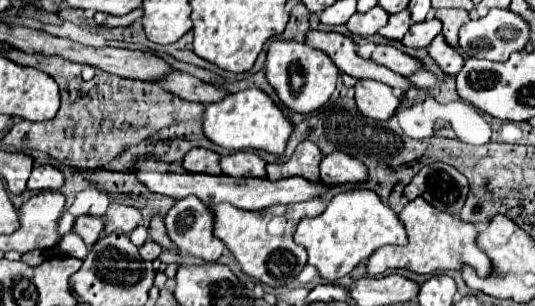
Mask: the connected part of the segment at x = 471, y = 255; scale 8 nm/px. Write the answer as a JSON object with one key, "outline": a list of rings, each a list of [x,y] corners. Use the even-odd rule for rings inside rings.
{"outline":[[[424,199],[410,201],[398,217],[400,217],[402,225],[406,227],[408,245],[378,249],[368,259],[368,273],[372,277],[380,275],[388,269],[408,269],[408,271],[426,275],[426,273],[434,273],[438,269],[462,271],[462,267],[466,267],[466,265],[470,265],[480,277],[490,277],[494,273],[490,257],[476,243],[478,229],[472,223],[460,221],[460,219],[452,217],[450,213],[438,211],[438,209],[430,207],[430,203],[426,203]]]}

